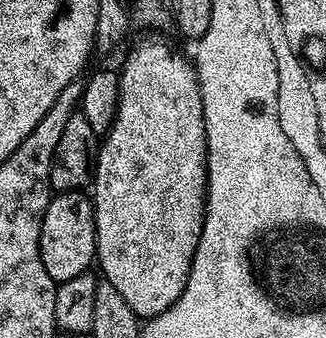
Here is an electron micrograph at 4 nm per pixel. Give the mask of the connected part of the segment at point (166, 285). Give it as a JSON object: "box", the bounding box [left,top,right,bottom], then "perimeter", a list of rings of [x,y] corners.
{"box":[92,33,206,317],"perimeter":[[[146,33],[142,40],[131,49],[122,63],[122,71],[118,75],[118,111],[114,114],[114,123],[101,140],[98,149],[98,162],[94,165],[94,181],[92,198],[94,201],[94,220],[96,221],[96,237],[98,238],[97,266],[102,266],[101,274],[105,282],[116,285],[117,291],[132,305],[139,317],[153,317],[164,313],[184,293],[190,266],[196,253],[196,245],[200,241],[202,220],[206,218],[206,126],[204,117],[206,108],[200,89],[195,64],[190,64],[162,33]]]}

